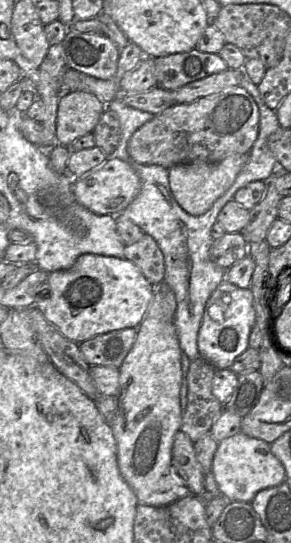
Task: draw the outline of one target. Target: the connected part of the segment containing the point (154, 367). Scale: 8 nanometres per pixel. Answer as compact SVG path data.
M155 288L150 306L137 328L135 342L125 357L120 370L120 386L116 397L116 415L111 429L117 442L117 461L120 473L136 494L139 503L154 507L167 506L179 499L193 495L184 485L179 485L172 472L172 447L174 436L180 430L181 355L174 320L162 320L164 300Z

